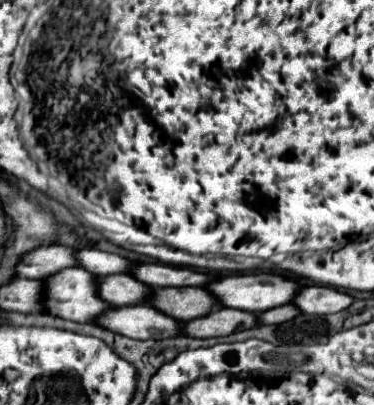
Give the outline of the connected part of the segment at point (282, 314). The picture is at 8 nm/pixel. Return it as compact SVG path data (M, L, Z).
M287 303L287 305L281 305L281 307L259 313L259 323L261 325L277 325L277 323L291 321L297 315L299 315L299 309L295 309L295 305L291 305L291 303Z

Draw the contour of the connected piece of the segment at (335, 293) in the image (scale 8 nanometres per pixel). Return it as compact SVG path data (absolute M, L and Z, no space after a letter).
M311 285L303 287L293 303L301 309L301 313L309 315L329 315L347 309L353 303L353 297L345 291L325 285Z

